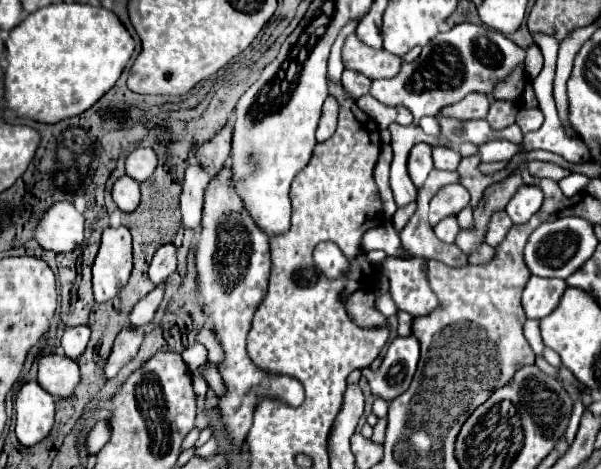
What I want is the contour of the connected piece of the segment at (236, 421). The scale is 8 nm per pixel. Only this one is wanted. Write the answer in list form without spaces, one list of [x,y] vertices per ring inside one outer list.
[[[222,171],[222,173],[218,173],[218,177],[212,179],[212,183],[208,185],[206,195],[204,195],[202,235],[200,235],[200,245],[196,251],[196,279],[200,283],[198,301],[204,307],[206,315],[214,321],[216,335],[224,347],[224,353],[226,353],[226,359],[220,365],[220,375],[228,385],[228,393],[226,393],[226,397],[220,399],[220,409],[224,413],[224,425],[226,425],[228,433],[232,435],[232,439],[236,441],[236,445],[240,445],[246,439],[250,425],[252,425],[254,409],[262,397],[275,397],[296,407],[300,406],[302,399],[304,399],[302,383],[298,383],[298,379],[292,379],[288,375],[282,375],[282,377],[270,375],[268,371],[254,365],[252,359],[248,359],[246,335],[252,325],[252,315],[268,291],[268,277],[270,277],[268,239],[266,239],[266,235],[262,235],[262,231],[258,231],[258,227],[254,227],[254,221],[250,219],[250,215],[246,215],[246,211],[242,211],[242,201],[238,199],[238,195],[234,195],[234,191],[230,191],[230,171]]]

